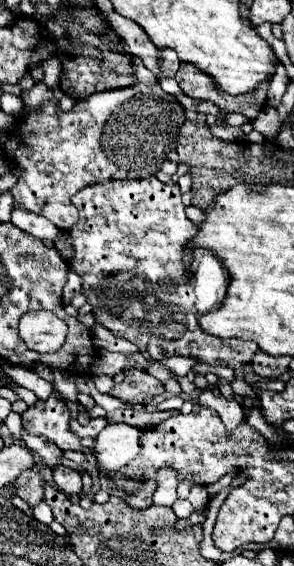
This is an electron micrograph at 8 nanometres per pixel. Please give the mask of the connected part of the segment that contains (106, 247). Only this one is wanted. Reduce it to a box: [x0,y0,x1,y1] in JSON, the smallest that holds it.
[68,177,258,369]

